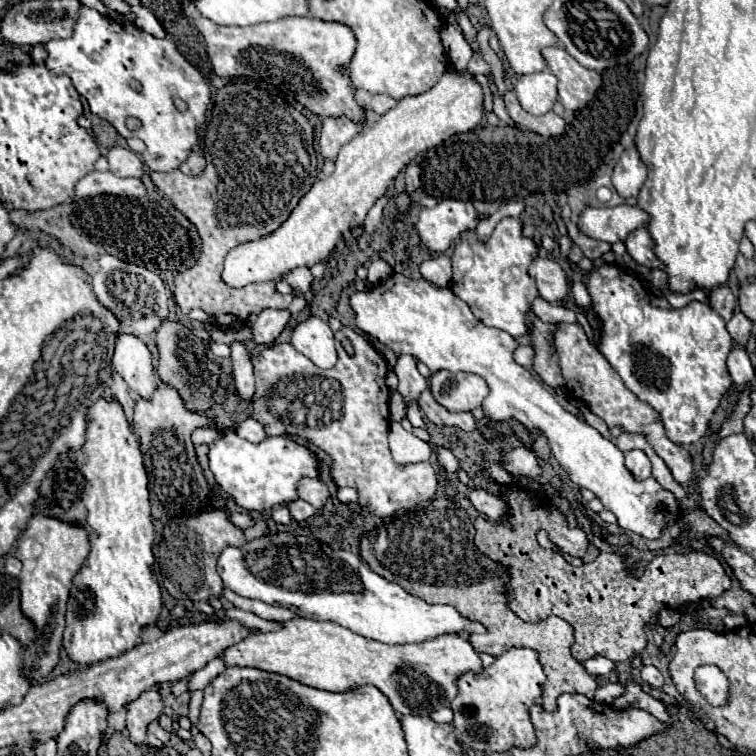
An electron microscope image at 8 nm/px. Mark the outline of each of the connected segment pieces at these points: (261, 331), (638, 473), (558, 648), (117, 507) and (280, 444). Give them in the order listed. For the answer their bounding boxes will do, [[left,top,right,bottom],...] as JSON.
[[252,308,290,344],[624,450,652,480],[360,498,598,712],[34,396,162,664],[208,432,318,512]]

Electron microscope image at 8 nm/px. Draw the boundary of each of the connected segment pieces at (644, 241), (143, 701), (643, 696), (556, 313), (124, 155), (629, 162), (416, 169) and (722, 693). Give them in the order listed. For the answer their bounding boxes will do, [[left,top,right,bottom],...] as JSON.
[[624,228,662,268],[126,690,164,744],[612,680,670,722],[532,296,576,324],[106,146,144,178],[612,148,646,198],[406,162,420,192],[694,666,728,706]]

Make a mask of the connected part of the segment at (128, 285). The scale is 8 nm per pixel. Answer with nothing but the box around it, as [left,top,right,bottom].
[90,254,170,336]

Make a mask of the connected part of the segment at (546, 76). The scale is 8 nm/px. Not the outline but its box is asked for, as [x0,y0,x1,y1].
[514,70,558,116]

